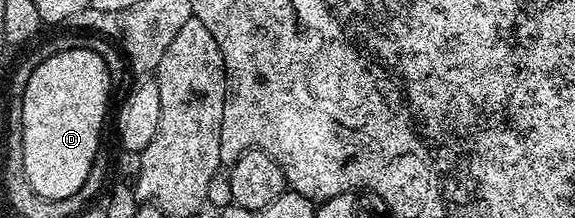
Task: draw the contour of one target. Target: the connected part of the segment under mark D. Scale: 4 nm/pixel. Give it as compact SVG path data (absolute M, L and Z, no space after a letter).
M74 49L60 51L59 54L52 55L48 59L44 59L39 66L30 69L30 77L27 79L27 85L24 87L22 105L23 115L20 118L22 127L22 158L24 159L24 175L26 176L26 183L30 185L32 191L36 195L42 196L45 201L55 201L56 199L68 199L69 197L77 198L78 192L81 189L87 188L90 172L94 156L100 151L98 140L102 137L102 124L106 121L106 104L110 101L110 83L112 84L112 76L110 74L110 67L106 65L104 59L92 50Z

